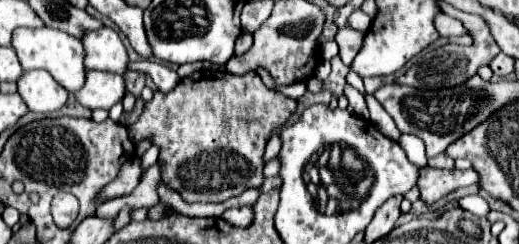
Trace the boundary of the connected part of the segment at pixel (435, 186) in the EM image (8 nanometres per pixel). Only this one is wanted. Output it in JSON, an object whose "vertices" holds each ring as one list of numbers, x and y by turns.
{"vertices":[[423,166,419,172,419,198,431,206,433,202,441,200,443,196,447,196,449,192,463,188,463,186,471,186,477,184,477,172,471,170,441,170,441,168,431,168,431,166]]}

